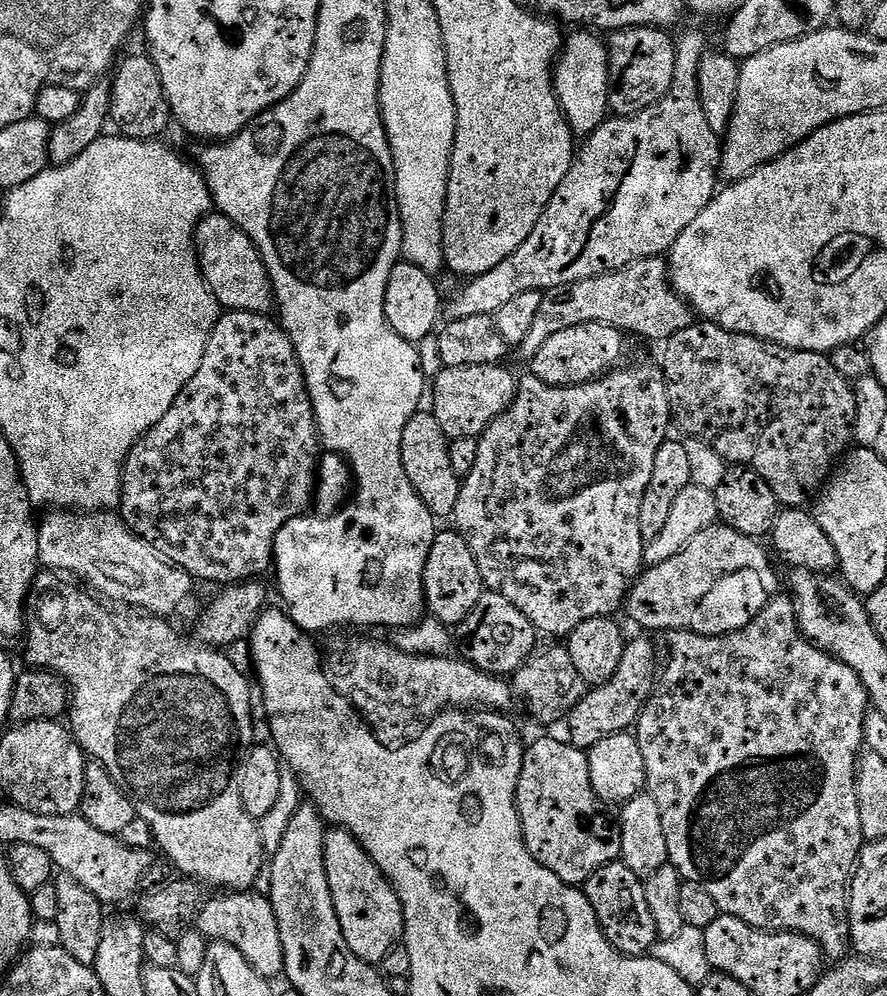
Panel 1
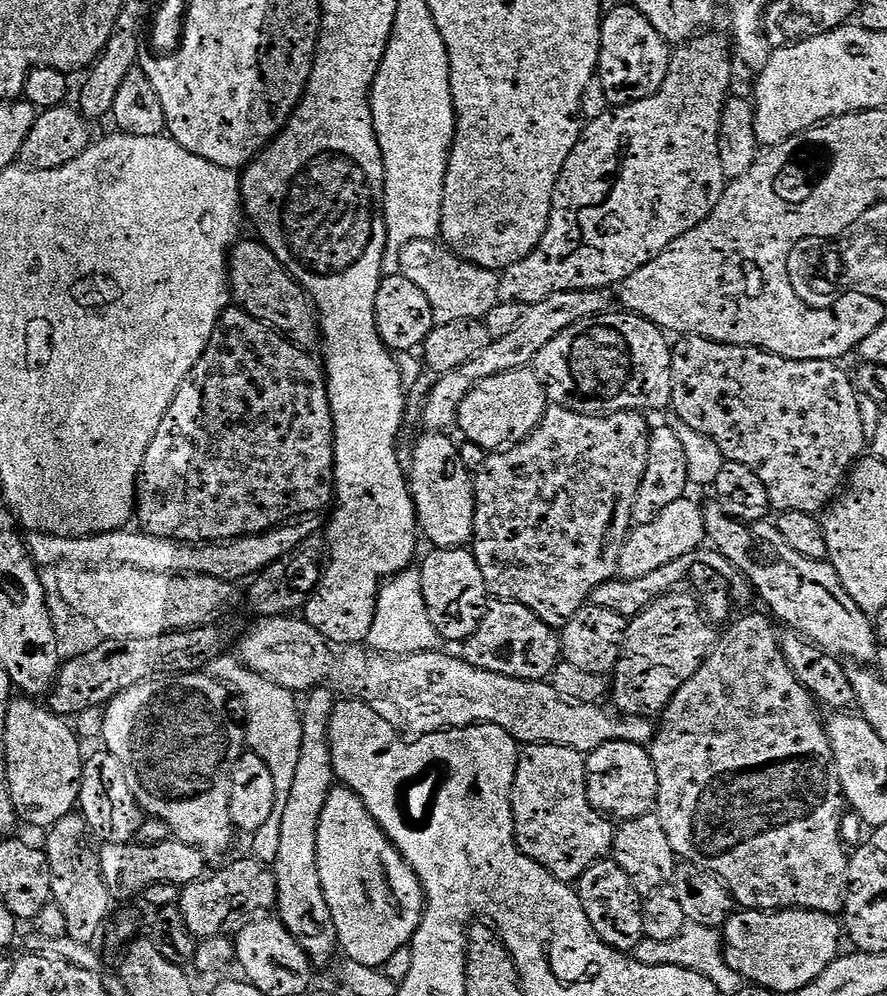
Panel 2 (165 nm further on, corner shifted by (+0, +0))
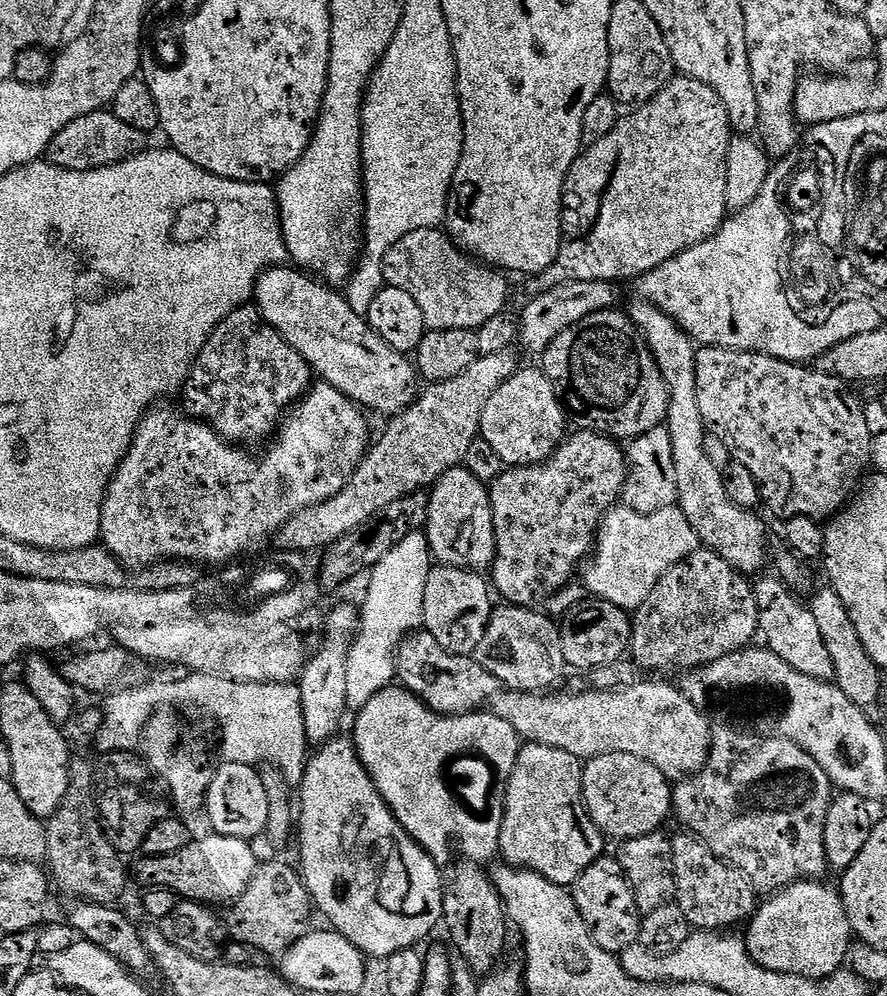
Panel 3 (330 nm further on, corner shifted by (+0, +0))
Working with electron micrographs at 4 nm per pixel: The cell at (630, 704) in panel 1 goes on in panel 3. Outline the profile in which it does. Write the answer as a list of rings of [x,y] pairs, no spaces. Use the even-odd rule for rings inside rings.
[[[701,546],[682,562],[678,562],[654,586],[650,598],[635,609],[632,621],[631,659],[641,669],[656,672],[659,668],[682,668],[689,670],[715,659],[730,655],[741,648],[747,648],[757,639],[759,629],[759,608],[756,605],[753,585],[743,572],[734,570],[718,553]]]

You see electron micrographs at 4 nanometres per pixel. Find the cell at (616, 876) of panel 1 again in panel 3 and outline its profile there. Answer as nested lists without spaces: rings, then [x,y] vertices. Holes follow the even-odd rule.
[[[605,854],[594,861],[576,879],[576,883],[571,885],[570,891],[578,906],[578,914],[582,914],[582,922],[586,922],[586,930],[592,935],[594,942],[598,942],[598,946],[602,950],[613,954],[623,954],[627,948],[638,943],[642,913],[638,910],[638,902],[634,902],[634,890],[615,855]]]

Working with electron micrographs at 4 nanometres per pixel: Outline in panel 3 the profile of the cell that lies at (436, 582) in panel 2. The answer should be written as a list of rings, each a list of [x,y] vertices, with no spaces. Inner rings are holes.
[[[436,566],[430,578],[426,578],[424,628],[438,642],[438,646],[456,656],[472,656],[475,653],[494,611],[489,581],[480,576],[483,575],[476,570]]]

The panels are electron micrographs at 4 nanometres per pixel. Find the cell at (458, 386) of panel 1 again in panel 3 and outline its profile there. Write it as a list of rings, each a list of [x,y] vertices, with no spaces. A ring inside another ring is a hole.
[[[521,367],[505,384],[498,386],[494,398],[486,402],[480,436],[493,446],[504,466],[543,464],[564,443],[569,431],[559,399],[557,387],[548,380],[544,371],[539,367]]]

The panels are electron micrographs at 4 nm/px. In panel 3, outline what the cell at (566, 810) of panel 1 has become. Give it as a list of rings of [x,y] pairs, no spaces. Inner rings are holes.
[[[525,743],[508,779],[504,795],[504,817],[500,831],[500,856],[505,865],[536,872],[555,884],[571,886],[594,861],[605,855],[606,837],[590,818],[584,805],[584,764],[574,754],[554,746]]]

